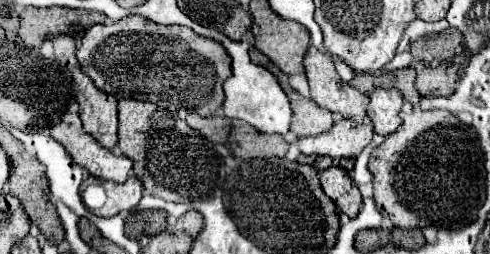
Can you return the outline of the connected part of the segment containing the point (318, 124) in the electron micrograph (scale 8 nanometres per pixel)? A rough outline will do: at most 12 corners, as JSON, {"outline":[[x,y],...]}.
{"outline":[[260,50],[250,58],[268,68],[290,98],[290,132],[298,138],[318,136],[334,126],[328,110],[300,96],[284,74]]}

